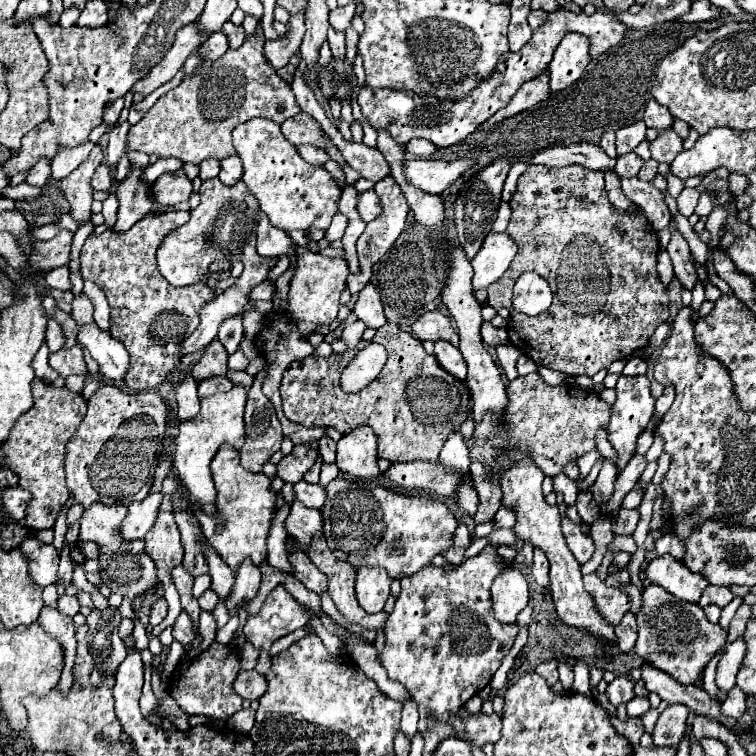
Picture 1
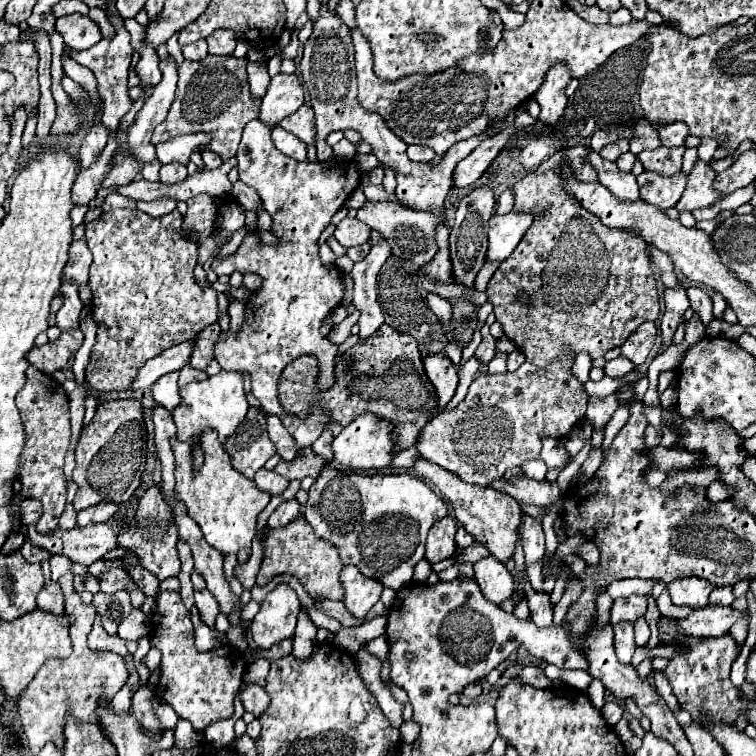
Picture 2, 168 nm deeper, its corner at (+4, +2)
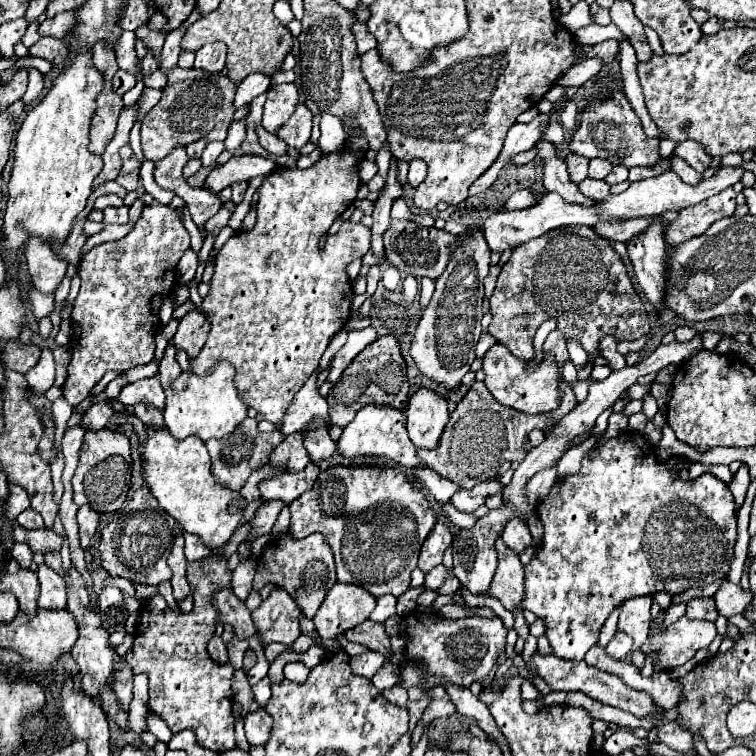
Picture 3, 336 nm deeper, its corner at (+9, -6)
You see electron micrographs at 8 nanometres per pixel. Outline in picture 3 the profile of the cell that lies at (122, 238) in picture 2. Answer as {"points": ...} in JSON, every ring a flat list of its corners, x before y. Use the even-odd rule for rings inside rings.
{"points":[[153,202,143,208,143,214,135,228,121,240,105,242,91,248,79,266,81,290,75,300,75,308,71,314,71,328,73,328,73,350,71,364,67,366,67,380,63,384,63,396,71,406,83,402,93,386,103,378,107,370,125,372,139,364,149,364,155,356,155,334,159,330,159,310,163,300,173,292,177,282,177,264,181,256,189,250,189,234,183,228,181,220,177,218,171,206,163,206]]}

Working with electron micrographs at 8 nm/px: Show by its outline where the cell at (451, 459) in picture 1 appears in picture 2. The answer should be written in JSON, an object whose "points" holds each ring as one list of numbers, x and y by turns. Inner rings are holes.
{"points":[[470,358,468,362,464,362,464,364,458,366,458,380,460,380,460,384,458,384,458,390,456,390,454,398,448,402,446,410,452,410,458,402,464,400,464,396,466,396,466,392,468,392,468,386,470,386,470,382,474,380,474,374,476,374,478,366,480,366,480,364,478,364,478,360,474,360,474,358]]}

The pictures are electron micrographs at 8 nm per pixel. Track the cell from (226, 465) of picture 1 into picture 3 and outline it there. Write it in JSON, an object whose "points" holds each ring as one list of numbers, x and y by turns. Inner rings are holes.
{"points":[[147,426,147,432,143,478,151,494,157,498,159,506,183,526,185,532,197,534,207,548,223,546,241,524,247,500,239,492,227,490,215,482,211,474,211,458,201,438,189,436,177,442,165,428,153,430]]}

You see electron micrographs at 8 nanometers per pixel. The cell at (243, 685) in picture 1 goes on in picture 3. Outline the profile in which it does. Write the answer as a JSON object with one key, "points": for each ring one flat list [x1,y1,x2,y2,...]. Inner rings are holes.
{"points":[[259,708,255,712,245,714,245,734,249,744,253,746,263,746,269,738,273,718,267,714,265,708]]}

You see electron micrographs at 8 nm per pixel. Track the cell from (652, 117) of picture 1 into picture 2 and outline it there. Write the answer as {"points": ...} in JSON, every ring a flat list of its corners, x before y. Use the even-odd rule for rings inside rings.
{"points":[[680,122,672,124,672,126,664,126,658,130,660,140,664,146,684,146,686,138,688,138,688,128]]}

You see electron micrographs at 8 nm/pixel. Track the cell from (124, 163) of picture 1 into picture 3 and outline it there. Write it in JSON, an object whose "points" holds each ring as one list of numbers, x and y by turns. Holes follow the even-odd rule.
{"points":[[143,88,141,96,139,96,139,108,137,108,137,120,135,120,135,122,141,122,143,116,159,102,159,98,161,98,161,90]]}

